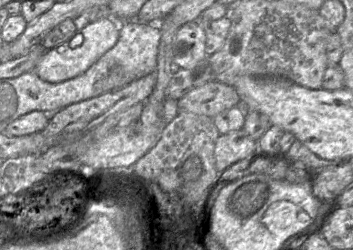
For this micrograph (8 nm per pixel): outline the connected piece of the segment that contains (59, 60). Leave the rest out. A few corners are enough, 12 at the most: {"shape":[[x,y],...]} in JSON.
{"shape":[[112,18],[87,24],[80,46],[67,41],[33,70],[59,83],[81,75],[116,44]]}

